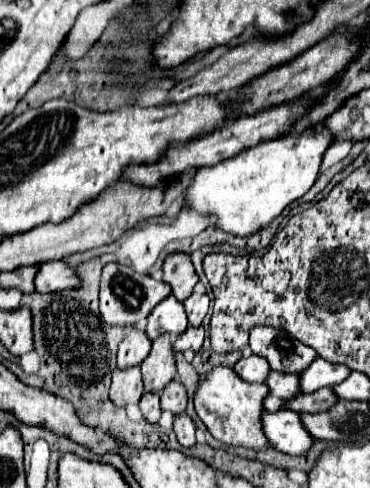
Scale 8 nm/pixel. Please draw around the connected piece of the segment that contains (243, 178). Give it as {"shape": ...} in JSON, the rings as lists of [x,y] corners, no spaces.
{"shape":[[[324,129],[316,133],[304,131],[300,135],[284,135],[258,143],[258,147],[244,149],[236,157],[220,161],[216,167],[202,167],[184,193],[184,207],[200,215],[216,217],[216,229],[250,237],[268,227],[286,205],[300,199],[314,185],[322,155],[330,143],[332,135]]]}

